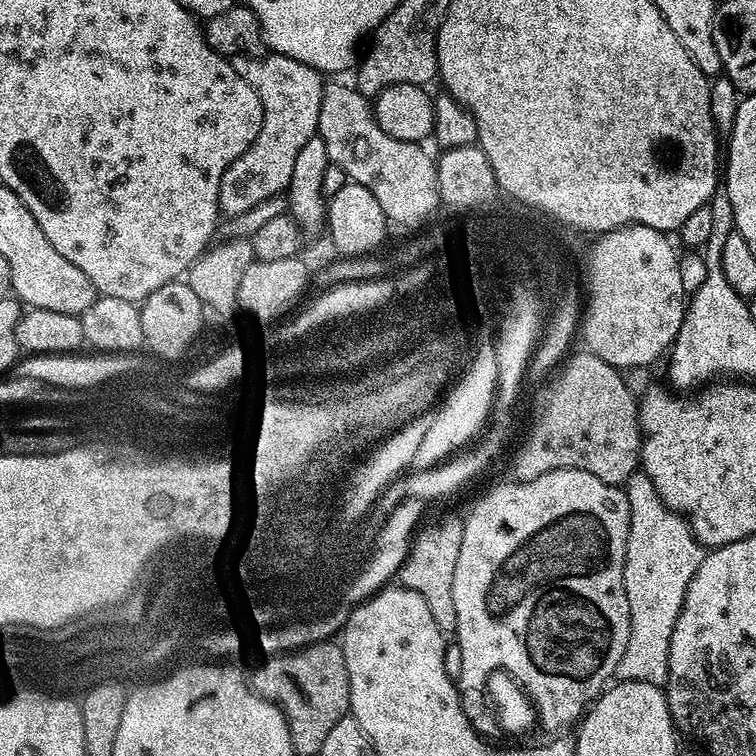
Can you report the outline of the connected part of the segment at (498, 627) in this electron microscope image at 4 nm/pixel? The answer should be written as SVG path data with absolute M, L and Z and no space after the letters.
M554 470L542 474L533 480L521 480L519 482L511 482L512 484L500 484L497 488L492 488L476 505L472 508L469 516L463 517L464 533L462 534L462 551L458 554L458 566L454 566L454 614L456 615L456 630L454 639L460 647L460 672L458 676L458 684L465 693L485 691L485 680L492 672L507 672L513 677L523 688L529 700L535 705L536 719L539 727L549 728L552 734L556 734L559 728L564 728L567 724L575 725L577 721L584 716L586 709L602 692L606 685L615 677L616 667L622 658L622 654L626 650L626 642L630 638L630 602L626 598L626 586L624 585L624 559L626 558L626 542L628 541L628 494L623 487L615 484L607 484L602 482L602 478L594 478L594 474L586 474L586 470Z

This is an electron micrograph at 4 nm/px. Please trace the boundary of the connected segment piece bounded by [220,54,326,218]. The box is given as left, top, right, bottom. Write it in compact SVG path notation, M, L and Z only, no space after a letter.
M269 54L266 56L231 57L234 70L254 86L262 102L264 117L258 138L233 162L226 174L222 174L220 187L220 211L225 217L243 214L253 209L258 202L271 196L281 195L287 189L294 174L294 161L302 151L302 146L317 135L318 110L322 110L322 94L325 77L318 70L298 62L294 58Z

